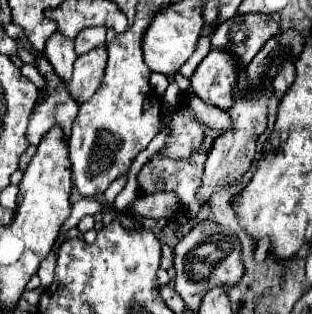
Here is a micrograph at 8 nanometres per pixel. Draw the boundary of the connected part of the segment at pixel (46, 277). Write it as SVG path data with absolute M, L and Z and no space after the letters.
M51 251L47 255L47 259L41 263L37 275L41 277L41 289L49 287L51 281L53 281L53 271L55 271L55 265L57 265L57 251Z

